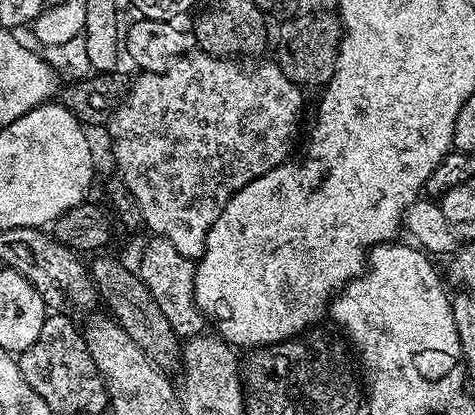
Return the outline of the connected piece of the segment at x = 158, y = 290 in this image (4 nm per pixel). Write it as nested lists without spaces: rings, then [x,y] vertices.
[[[158,235],[150,239],[152,241],[144,247],[143,254],[139,257],[139,277],[145,283],[145,287],[149,287],[153,299],[157,299],[157,307],[161,307],[165,319],[169,319],[169,327],[173,327],[180,339],[200,336],[204,332],[205,318],[195,302],[196,262],[181,255],[181,251],[177,251],[177,247],[169,243],[169,239]]]

